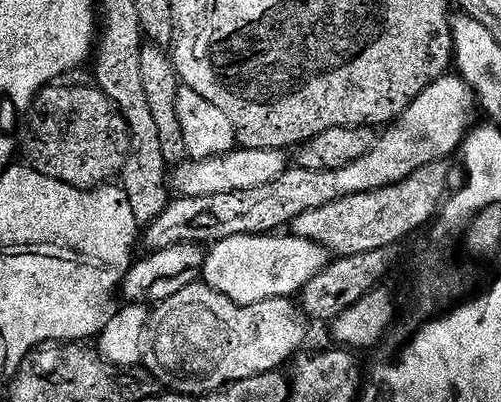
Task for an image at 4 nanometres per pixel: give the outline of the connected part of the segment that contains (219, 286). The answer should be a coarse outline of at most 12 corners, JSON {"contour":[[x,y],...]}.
{"contour":[[303,237],[213,242],[201,280],[237,305],[301,294],[331,263]]}

